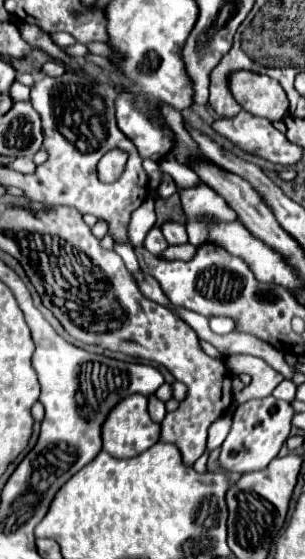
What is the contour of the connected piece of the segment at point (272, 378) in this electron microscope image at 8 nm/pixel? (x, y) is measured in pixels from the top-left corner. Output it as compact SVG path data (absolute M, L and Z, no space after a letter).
M245 354L243 358L229 358L227 368L231 372L247 372L251 376L251 384L245 386L235 396L235 404L243 404L251 398L269 396L273 392L273 388L283 380L283 376L277 374L277 370L273 370L265 360L261 360L257 356L249 356L249 354Z

